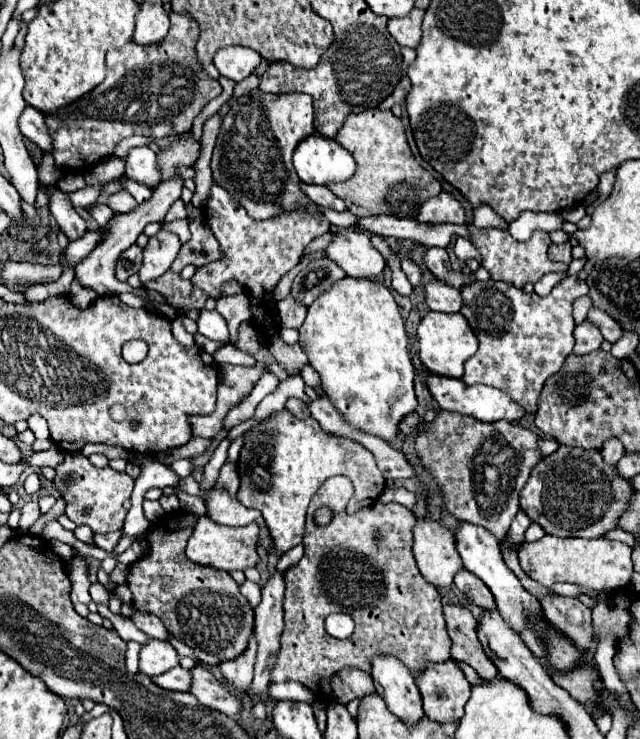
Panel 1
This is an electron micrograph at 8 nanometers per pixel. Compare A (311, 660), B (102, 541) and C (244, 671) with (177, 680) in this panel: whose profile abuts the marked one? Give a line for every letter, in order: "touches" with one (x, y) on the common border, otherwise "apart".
A: apart
B: apart
C: apart

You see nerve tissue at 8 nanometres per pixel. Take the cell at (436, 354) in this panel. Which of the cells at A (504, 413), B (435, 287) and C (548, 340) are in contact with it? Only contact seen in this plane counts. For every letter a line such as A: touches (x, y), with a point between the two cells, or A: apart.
A: touches (444, 375)
B: touches (444, 312)
C: touches (476, 339)

